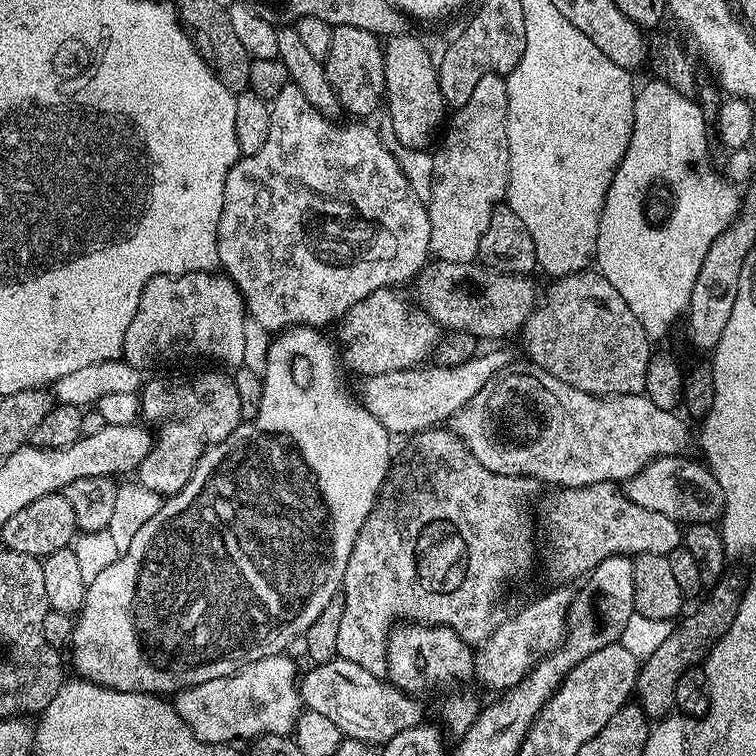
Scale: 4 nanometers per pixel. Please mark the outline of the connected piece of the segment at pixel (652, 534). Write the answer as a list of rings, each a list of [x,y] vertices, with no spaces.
[[[607,480],[581,488],[553,491],[544,508],[548,523],[548,572],[556,582],[568,582],[575,576],[587,577],[611,556],[669,556],[681,547],[682,528],[675,520],[654,510],[630,502],[627,491],[619,483]]]

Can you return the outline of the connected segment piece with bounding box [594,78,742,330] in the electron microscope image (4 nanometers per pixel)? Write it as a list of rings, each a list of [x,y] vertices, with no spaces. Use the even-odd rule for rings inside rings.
[[[655,78],[649,79],[649,84],[642,87],[636,93],[636,101],[634,102],[634,126],[632,127],[632,137],[630,138],[630,146],[626,146],[626,154],[622,158],[622,162],[618,166],[618,170],[614,174],[614,178],[610,182],[610,190],[606,190],[606,202],[602,206],[602,218],[600,225],[596,231],[596,251],[594,253],[594,264],[600,275],[604,276],[610,282],[610,286],[614,286],[614,290],[618,290],[618,294],[622,294],[622,299],[626,301],[626,306],[630,306],[630,310],[634,310],[634,318],[638,318],[638,322],[642,322],[642,326],[649,330],[655,328],[668,328],[676,319],[683,317],[688,310],[690,296],[694,290],[694,284],[698,278],[698,272],[702,270],[702,262],[706,258],[706,254],[710,250],[710,246],[717,238],[731,226],[732,221],[741,215],[740,196],[737,185],[728,181],[716,168],[712,165],[712,156],[708,153],[708,132],[704,129],[706,117],[704,111],[700,108],[699,103],[693,97],[678,94],[678,90],[674,90],[674,86],[670,86],[666,82]],[[655,180],[661,180],[666,187],[672,191],[672,196],[676,199],[676,205],[672,208],[672,213],[668,216],[665,224],[651,224],[648,216],[644,213],[644,199],[648,196],[648,187]]]

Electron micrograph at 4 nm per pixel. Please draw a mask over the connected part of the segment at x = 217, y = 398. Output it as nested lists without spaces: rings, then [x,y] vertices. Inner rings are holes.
[[[212,371],[216,372],[200,372],[197,376],[182,381],[177,388],[172,384],[145,383],[138,393],[140,416],[148,419],[149,425],[161,424],[160,433],[157,431],[152,441],[150,454],[146,454],[146,458],[139,466],[138,483],[146,490],[154,491],[163,498],[178,494],[178,490],[182,490],[182,486],[190,482],[198,462],[204,457],[205,450],[230,438],[230,434],[234,434],[234,430],[242,422],[242,402],[238,398],[238,386],[235,379],[229,373],[228,376],[224,373],[227,371]]]

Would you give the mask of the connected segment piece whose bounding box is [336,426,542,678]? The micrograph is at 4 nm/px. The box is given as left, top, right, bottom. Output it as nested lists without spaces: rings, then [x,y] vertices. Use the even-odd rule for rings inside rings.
[[[444,426],[428,428],[425,432],[415,433],[412,440],[404,449],[399,449],[398,455],[393,459],[392,467],[388,470],[388,476],[380,487],[380,494],[376,497],[376,505],[370,510],[366,522],[360,528],[358,538],[354,542],[354,550],[350,552],[350,562],[346,562],[346,574],[344,575],[344,609],[342,610],[342,622],[338,626],[338,650],[337,657],[342,660],[354,662],[354,666],[362,666],[362,670],[370,670],[370,674],[381,678],[388,675],[388,663],[386,662],[386,650],[388,649],[388,636],[397,622],[415,622],[418,624],[441,624],[450,630],[457,632],[467,644],[479,646],[483,644],[498,623],[500,612],[500,595],[504,592],[504,583],[507,580],[516,580],[524,576],[532,568],[532,559],[536,556],[536,544],[532,539],[536,536],[536,528],[532,525],[532,503],[536,495],[542,491],[539,480],[529,476],[507,476],[486,470],[474,454],[464,444],[464,441],[456,435],[455,431]]]

